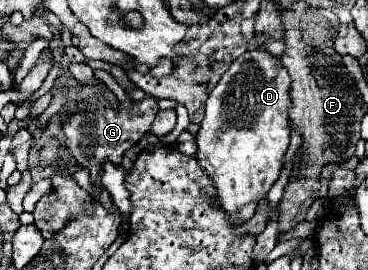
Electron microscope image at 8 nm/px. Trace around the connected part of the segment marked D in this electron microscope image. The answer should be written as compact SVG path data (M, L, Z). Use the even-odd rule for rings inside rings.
M250 48L240 58L236 58L224 72L216 88L206 100L206 116L196 134L198 142L198 162L212 176L218 190L218 202L236 224L250 220L256 210L258 200L262 200L270 186L278 180L282 170L282 158L290 144L290 76L282 62L272 56L266 48Z

